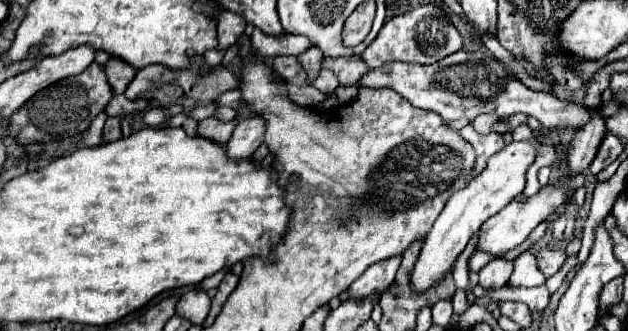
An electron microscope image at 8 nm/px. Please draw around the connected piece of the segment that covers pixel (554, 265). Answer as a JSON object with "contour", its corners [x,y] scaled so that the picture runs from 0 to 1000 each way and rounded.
{"contour":[[[860,755],[854,779],[857,779],[857,810],[866,822],[869,840],[876,840],[892,816],[903,773],[900,755]]]}

